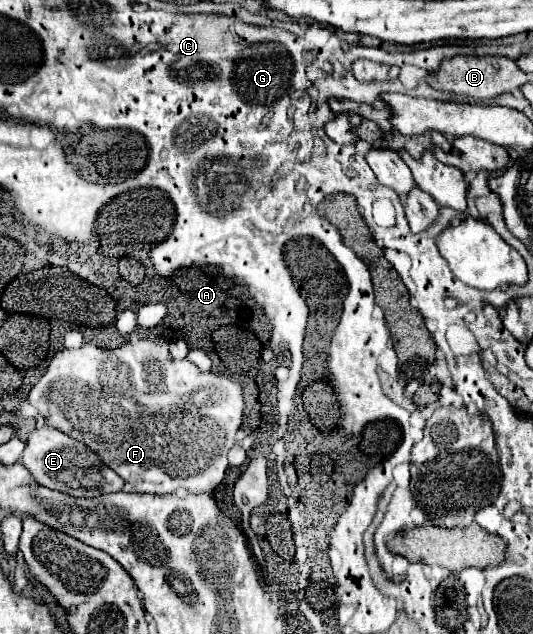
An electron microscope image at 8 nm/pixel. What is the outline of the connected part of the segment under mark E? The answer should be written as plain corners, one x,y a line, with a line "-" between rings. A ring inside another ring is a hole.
54,428
32,430
20,462
32,472
38,484
70,496
94,498
110,492
120,492
124,488
124,480
116,472
110,472
110,468
90,448

